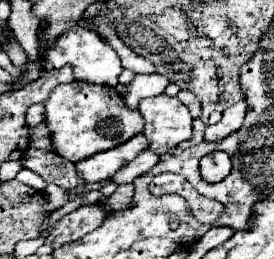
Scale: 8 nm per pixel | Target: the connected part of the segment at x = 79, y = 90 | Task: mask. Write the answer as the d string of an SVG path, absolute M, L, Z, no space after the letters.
M71 81L57 85L51 95L43 101L45 105L45 123L51 131L49 141L57 155L67 161L81 161L95 153L113 149L133 135L143 131L143 117L139 111L131 111L123 97L107 85L93 85L85 81Z

